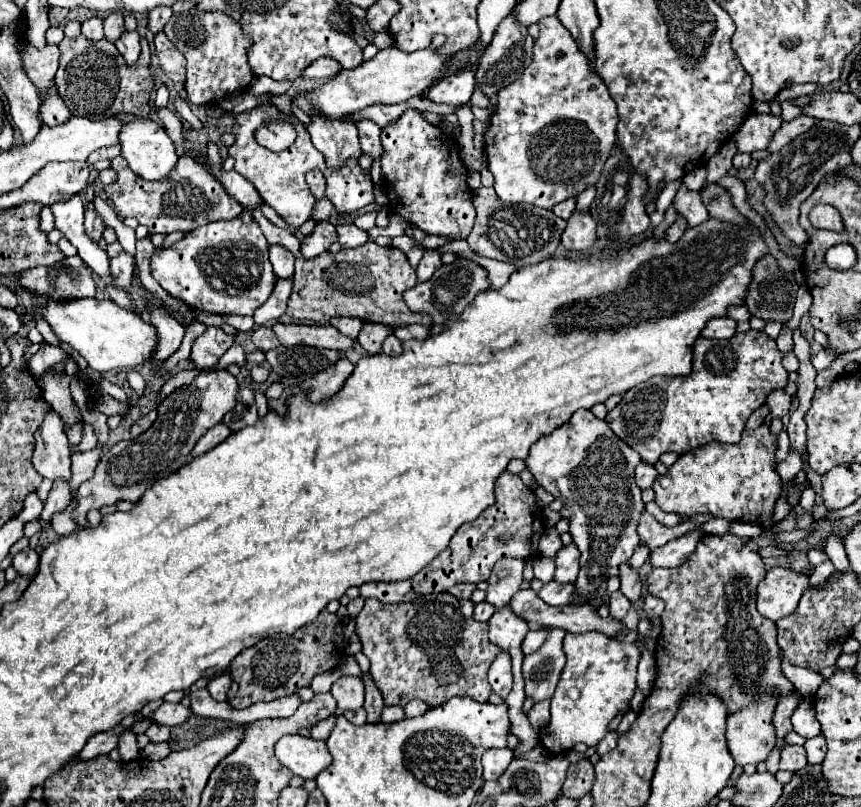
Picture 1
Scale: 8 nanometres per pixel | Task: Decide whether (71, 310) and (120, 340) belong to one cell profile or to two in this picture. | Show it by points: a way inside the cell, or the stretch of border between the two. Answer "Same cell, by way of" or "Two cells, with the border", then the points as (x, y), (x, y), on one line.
Same cell, by way of (116, 338)

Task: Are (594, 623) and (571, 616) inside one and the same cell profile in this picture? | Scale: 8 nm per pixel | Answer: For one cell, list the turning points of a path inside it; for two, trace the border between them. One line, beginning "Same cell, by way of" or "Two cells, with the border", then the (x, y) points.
Same cell, by way of (583, 619)

